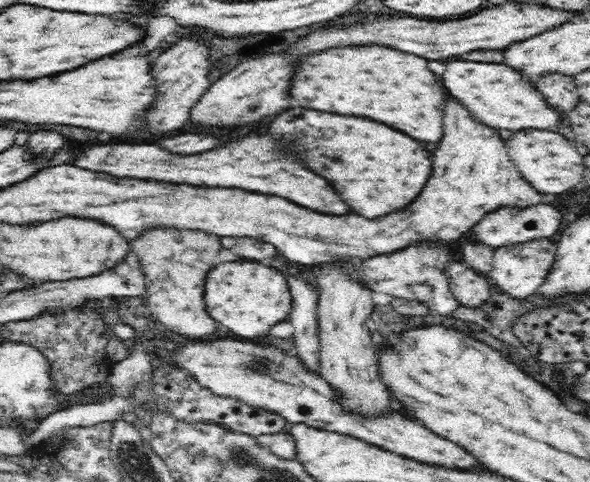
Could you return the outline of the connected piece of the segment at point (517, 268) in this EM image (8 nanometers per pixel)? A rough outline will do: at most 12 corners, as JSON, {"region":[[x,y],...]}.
{"region":[[550,238],[495,250],[489,276],[514,298],[534,294],[550,270]]}

